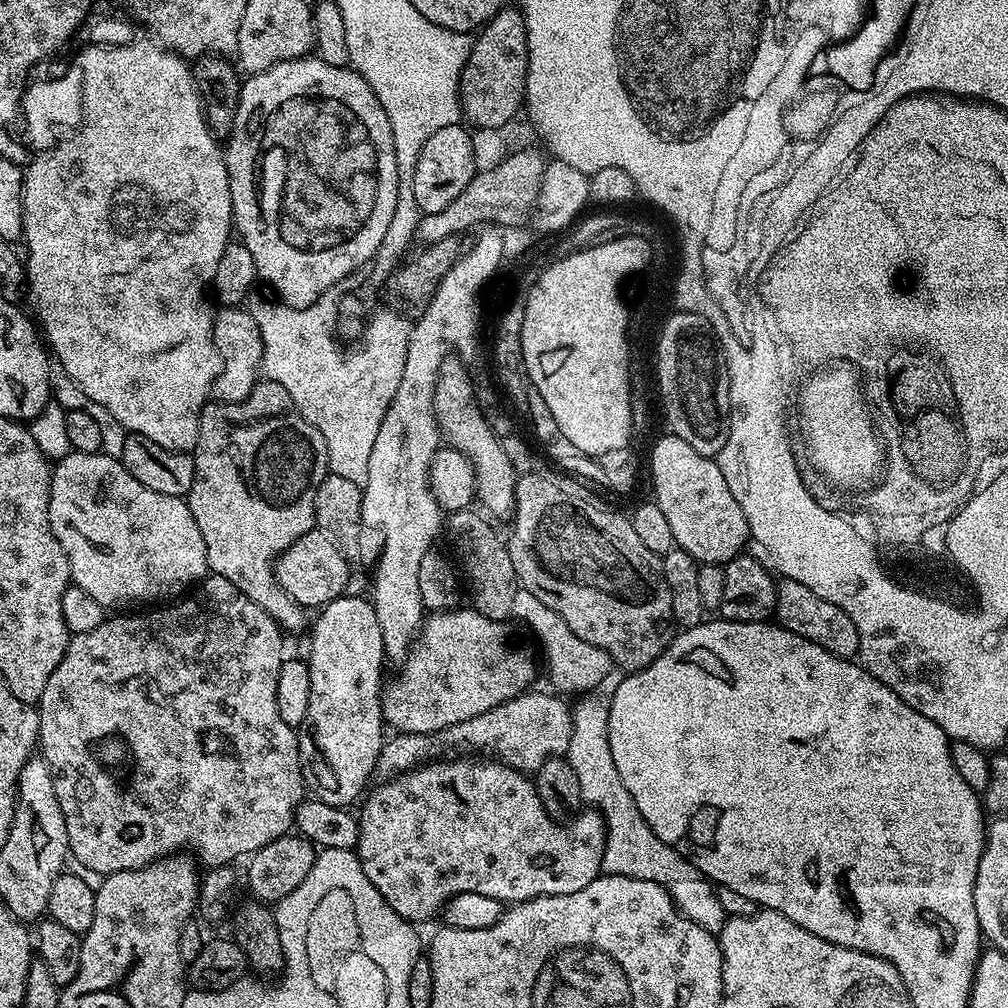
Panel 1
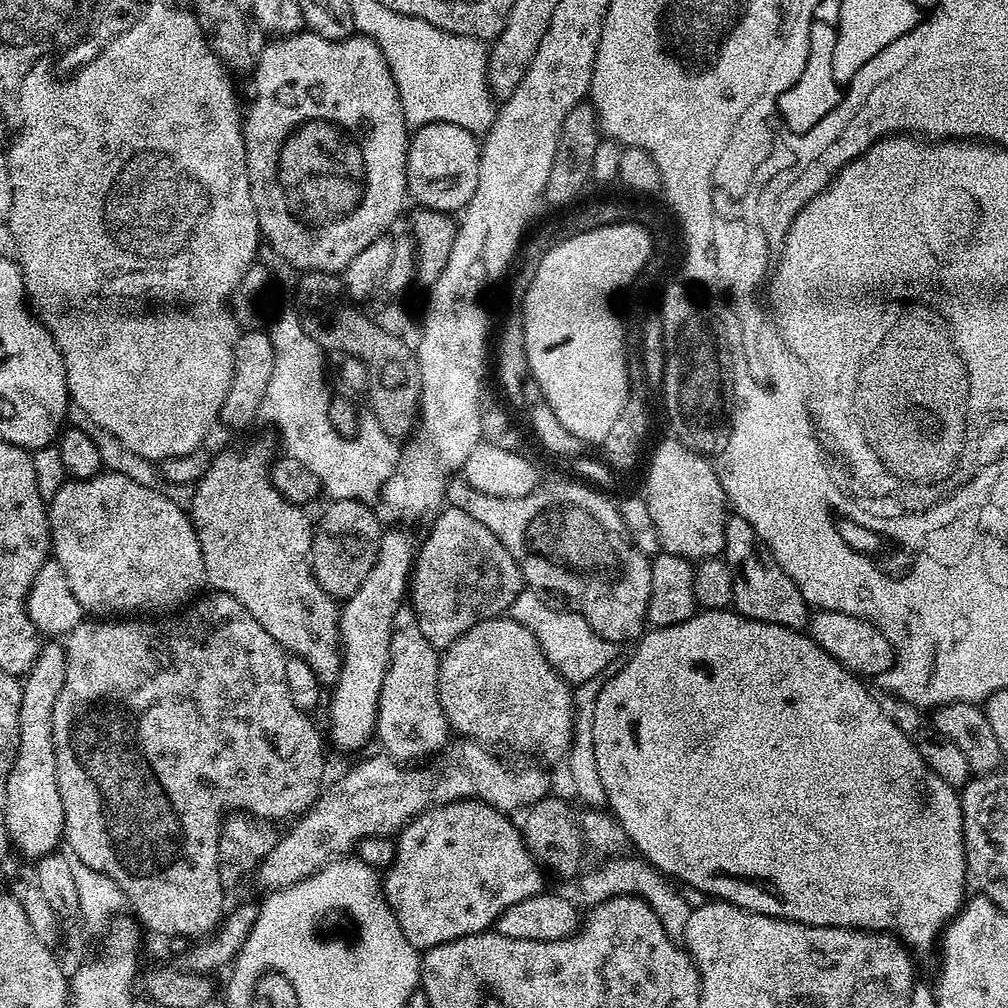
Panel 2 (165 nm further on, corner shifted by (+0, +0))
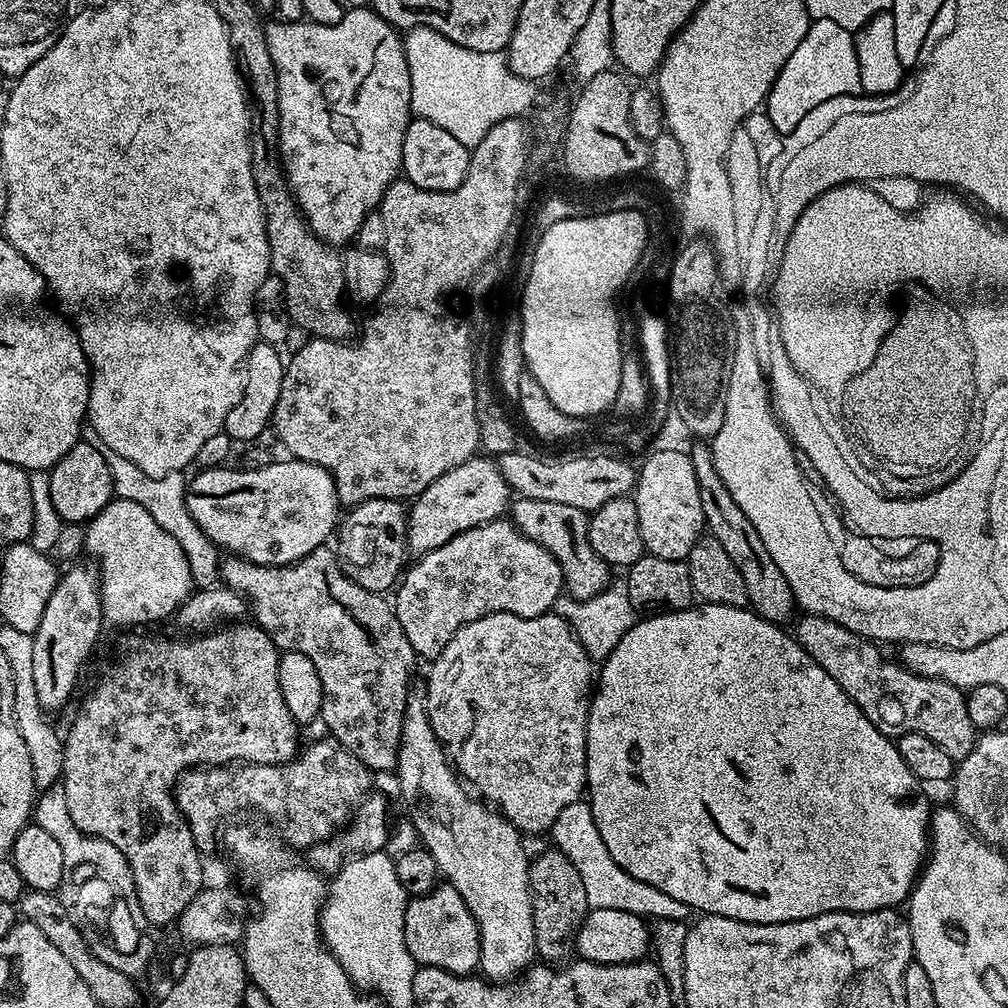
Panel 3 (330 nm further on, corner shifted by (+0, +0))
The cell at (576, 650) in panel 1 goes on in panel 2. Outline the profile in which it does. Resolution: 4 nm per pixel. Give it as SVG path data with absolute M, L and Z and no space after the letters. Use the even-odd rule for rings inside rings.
M526 588L520 592L511 604L508 614L512 620L518 621L535 634L547 660L573 686L603 675L618 652L617 645L598 635L577 612L569 612L552 605L532 589Z

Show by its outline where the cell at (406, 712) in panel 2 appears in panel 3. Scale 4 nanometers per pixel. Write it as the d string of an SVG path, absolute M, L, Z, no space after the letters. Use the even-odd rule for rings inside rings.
M412 694L408 697L394 776L400 779L401 794L408 800L417 800L420 803L410 816L410 823L416 828L419 843L434 858L439 875L451 888L458 890L458 894L462 894L478 926L479 971L493 982L511 982L517 979L537 959L532 895L528 881L530 856L524 853L520 829L514 827L495 807L473 795L462 783L461 777L448 758L448 753L444 751L430 726L428 705L423 695Z

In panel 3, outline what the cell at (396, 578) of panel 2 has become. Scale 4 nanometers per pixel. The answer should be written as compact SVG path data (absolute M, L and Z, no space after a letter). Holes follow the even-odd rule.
M477 454L462 466L442 474L442 478L430 482L430 486L411 501L407 509L409 553L438 550L438 546L446 546L450 538L474 526L501 519L509 508L510 489L502 478L499 463L487 455Z

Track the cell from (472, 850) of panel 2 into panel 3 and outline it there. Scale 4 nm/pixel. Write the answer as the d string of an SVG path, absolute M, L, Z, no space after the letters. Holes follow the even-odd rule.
M446 882L437 883L432 891L409 899L404 933L406 950L410 950L417 965L446 970L455 976L475 973L480 967L480 931L462 894Z

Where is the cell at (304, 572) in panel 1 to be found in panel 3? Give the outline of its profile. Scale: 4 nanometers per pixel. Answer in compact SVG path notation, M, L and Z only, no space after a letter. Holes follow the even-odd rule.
M374 498L361 504L351 505L339 517L334 532L334 551L340 561L341 570L362 590L388 594L397 587L405 571L404 559L410 556L408 550L408 513L399 500Z

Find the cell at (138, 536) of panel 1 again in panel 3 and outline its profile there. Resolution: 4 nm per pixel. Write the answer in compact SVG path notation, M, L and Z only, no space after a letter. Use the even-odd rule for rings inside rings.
M112 499L96 517L89 520L84 532L84 548L93 556L100 577L100 601L104 607L104 618L111 624L152 624L155 620L175 617L176 611L186 603L194 591L190 562L162 526L154 522L150 510L138 506L138 502Z

